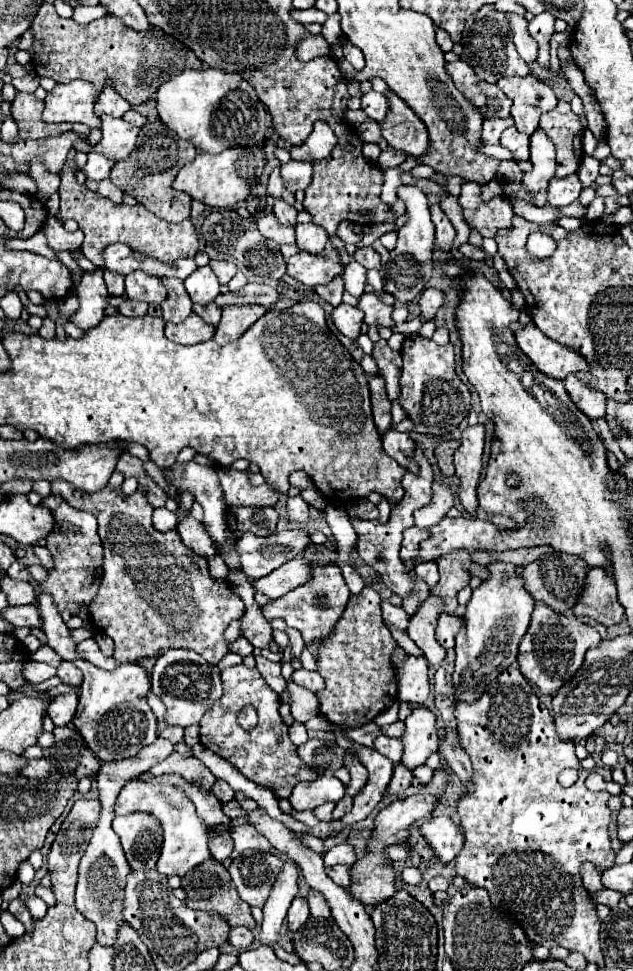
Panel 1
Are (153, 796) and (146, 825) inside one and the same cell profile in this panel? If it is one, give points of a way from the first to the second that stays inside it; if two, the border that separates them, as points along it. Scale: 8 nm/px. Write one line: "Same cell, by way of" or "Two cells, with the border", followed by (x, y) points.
Two cells, with the border (117, 815), (129, 816), (135, 813), (144, 813), (158, 820), (159, 827), (162, 829), (163, 842), (156, 869)

